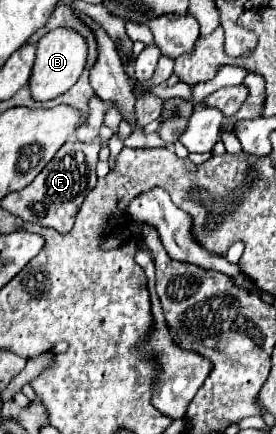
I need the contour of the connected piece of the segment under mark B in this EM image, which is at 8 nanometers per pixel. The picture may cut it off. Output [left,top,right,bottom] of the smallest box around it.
[29,28,87,102]

